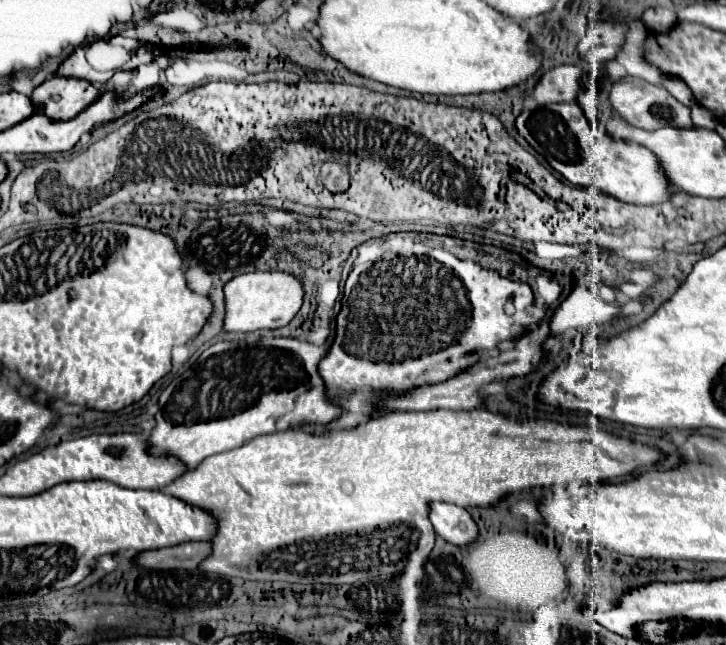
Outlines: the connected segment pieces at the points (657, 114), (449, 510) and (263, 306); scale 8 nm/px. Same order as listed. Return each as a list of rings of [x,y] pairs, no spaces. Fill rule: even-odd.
[[[624,76],[612,84],[610,104],[628,124],[642,128],[642,130],[658,130],[664,126],[694,128],[694,124],[690,120],[690,108],[688,106],[684,106],[682,102],[672,98],[672,94],[666,92],[666,88],[652,86],[652,84],[648,84],[640,78],[634,78],[634,76]]]
[[[430,502],[428,514],[430,514],[430,522],[432,522],[436,534],[440,534],[450,544],[456,544],[456,546],[470,544],[478,534],[476,522],[468,514],[468,510],[464,510],[456,504]]]
[[[248,272],[224,286],[224,332],[254,332],[286,326],[302,306],[302,286],[286,272]]]

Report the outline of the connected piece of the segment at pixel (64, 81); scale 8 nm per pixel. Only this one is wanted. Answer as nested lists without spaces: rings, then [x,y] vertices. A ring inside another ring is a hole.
[[[52,76],[34,88],[30,100],[36,110],[50,120],[70,120],[88,108],[100,90],[86,80]]]

